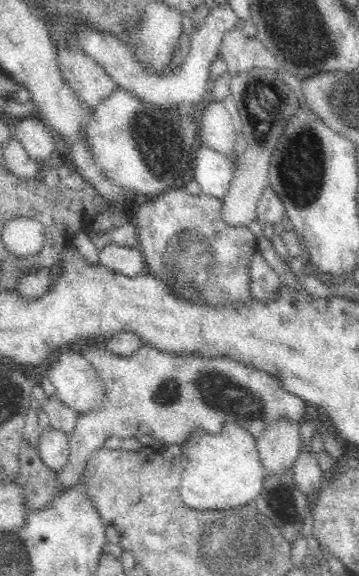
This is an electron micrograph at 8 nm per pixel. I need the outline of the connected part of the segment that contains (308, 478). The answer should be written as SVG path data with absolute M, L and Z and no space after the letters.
M301 445L301 451L298 452L297 460L291 468L295 483L304 495L312 494L314 490L318 491L323 484L323 472L314 455L311 446Z

